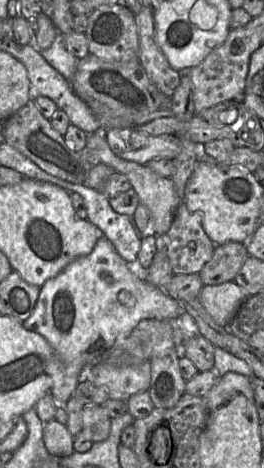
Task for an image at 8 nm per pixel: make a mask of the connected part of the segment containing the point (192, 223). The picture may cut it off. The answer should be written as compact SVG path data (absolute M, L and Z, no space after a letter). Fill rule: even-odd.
M181 201L174 213L174 217L167 236L167 255L173 274L196 274L213 255L216 244L205 233L198 215L189 211L185 201Z

